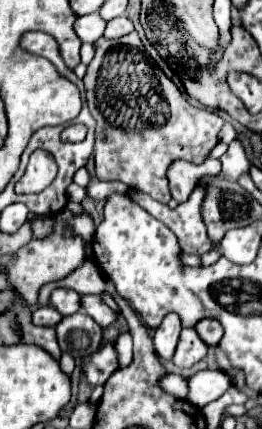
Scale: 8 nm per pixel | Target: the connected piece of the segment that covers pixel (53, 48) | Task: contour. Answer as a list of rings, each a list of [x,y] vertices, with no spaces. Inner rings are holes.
[[[30,31],[30,33],[26,33],[26,35],[22,37],[20,43],[22,43],[22,47],[24,47],[26,51],[36,53],[36,55],[40,55],[40,57],[46,57],[50,63],[56,65],[56,69],[58,69],[64,77],[68,77],[72,83],[78,85],[80,91],[84,91],[82,81],[80,81],[80,79],[66,67],[66,63],[62,61],[58,43],[56,43],[56,39],[54,39],[52,35],[48,35],[48,33],[43,33],[42,31]]]

